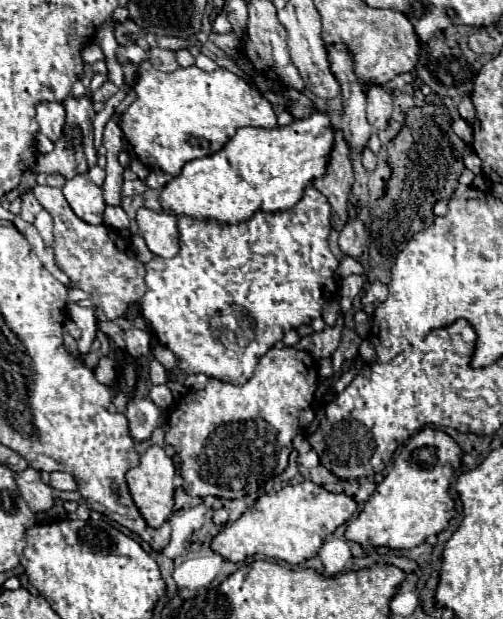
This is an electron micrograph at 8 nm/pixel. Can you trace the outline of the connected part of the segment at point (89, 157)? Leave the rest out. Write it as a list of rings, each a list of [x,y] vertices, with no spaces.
[[[68,97],[64,101],[66,109],[66,125],[64,135],[54,145],[54,151],[48,155],[40,155],[36,161],[36,171],[42,173],[62,173],[66,179],[72,179],[76,175],[88,173],[96,165],[96,149],[94,149],[94,135],[92,135],[92,121],[94,121],[94,109],[90,97]]]

